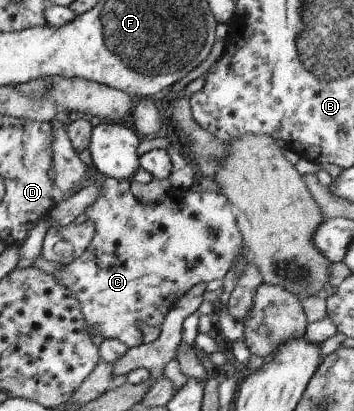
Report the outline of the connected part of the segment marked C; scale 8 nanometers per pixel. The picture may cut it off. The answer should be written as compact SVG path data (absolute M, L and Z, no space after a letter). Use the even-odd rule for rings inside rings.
M53 119L50 125L54 136L52 162L55 168L53 181L57 194L65 188L87 186L94 181L102 185L100 197L97 197L84 212L95 223L94 239L79 258L65 266L65 270L53 274L79 299L89 334L89 330L97 326L97 330L105 339L118 338L128 349L139 346L143 343L141 324L161 326L167 313L191 288L202 282L222 280L233 266L243 242L232 204L219 190L198 193L181 187L173 188L169 195L158 203L143 204L131 192L131 180L108 177L97 170L90 172L73 148L65 125L57 119Z

